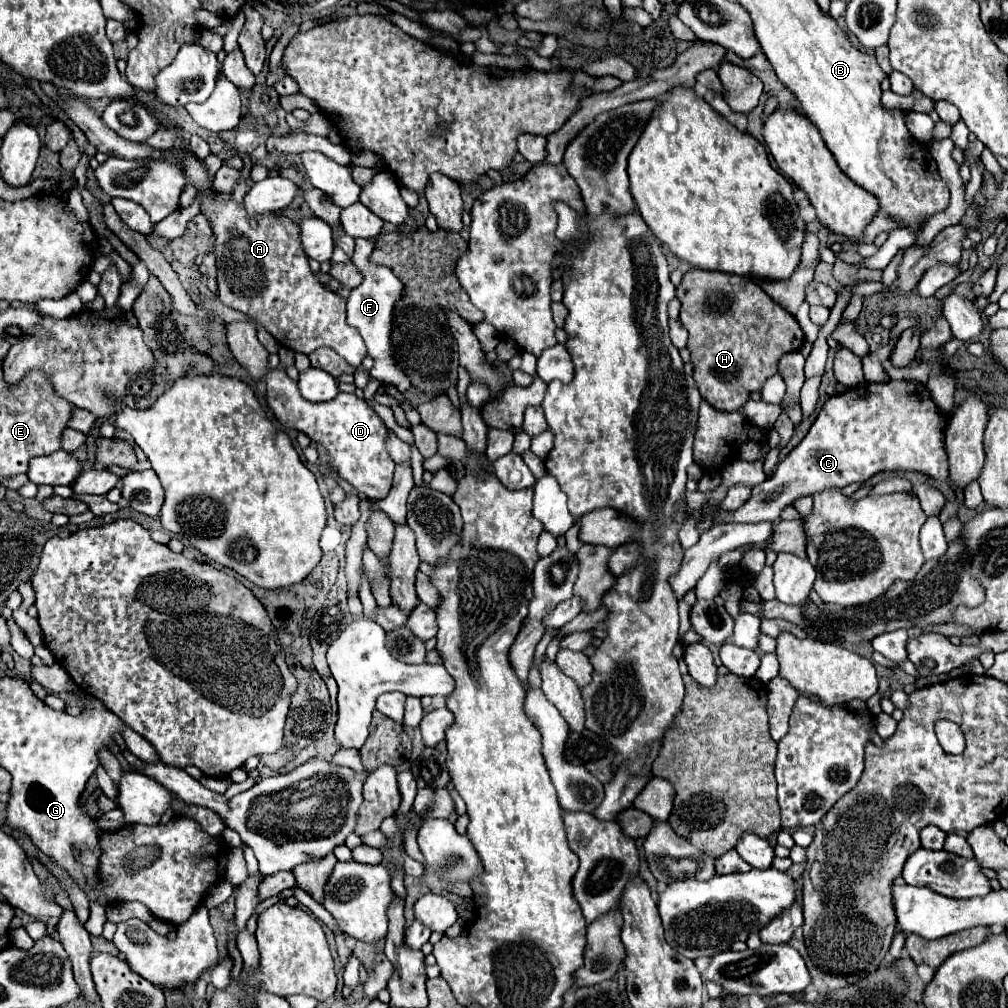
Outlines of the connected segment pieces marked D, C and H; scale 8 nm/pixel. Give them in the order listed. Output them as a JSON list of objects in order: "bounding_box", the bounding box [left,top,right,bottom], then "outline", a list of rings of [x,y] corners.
[{"bounding_box":[266,369,394,499],"outline":[[[272,369],[266,375],[266,385],[268,405],[284,427],[298,429],[310,435],[310,439],[322,443],[330,453],[340,477],[346,479],[354,489],[358,489],[360,495],[368,499],[386,497],[394,477],[394,463],[390,461],[390,455],[386,451],[388,427],[366,403],[366,399],[348,393],[338,393],[332,401],[308,403],[306,399],[302,399],[296,381],[292,381],[284,369]]]},{"bounding_box":[714,381,949,523],"outline":[[[888,381],[888,383],[868,383],[850,387],[844,393],[832,395],[818,413],[808,435],[798,447],[794,447],[788,457],[776,467],[774,475],[762,485],[754,487],[750,499],[732,515],[716,513],[714,523],[758,523],[758,521],[780,521],[784,507],[792,505],[804,495],[814,495],[824,489],[842,489],[852,483],[862,483],[880,471],[916,471],[942,483],[949,477],[948,457],[944,449],[944,413],[930,397],[926,385],[918,381]]]},{"bounding_box":[676,269,804,411],"outline":[[[690,269],[676,287],[676,297],[682,303],[680,321],[690,333],[688,349],[694,365],[692,377],[700,395],[720,411],[742,409],[750,393],[760,391],[764,381],[778,373],[780,357],[798,351],[804,343],[798,321],[774,303],[750,277]]]}]

